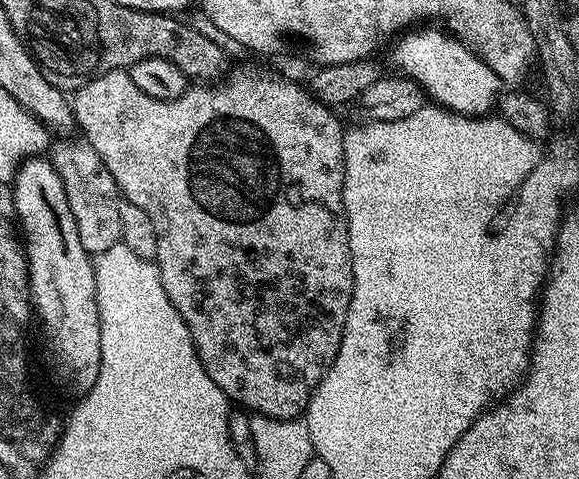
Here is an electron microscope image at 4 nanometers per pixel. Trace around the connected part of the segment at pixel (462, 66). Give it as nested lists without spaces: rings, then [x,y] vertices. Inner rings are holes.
[[[437,25],[411,28],[393,43],[397,73],[418,83],[431,103],[445,106],[455,114],[489,115],[500,98],[500,83],[496,72],[492,72],[486,61],[479,58],[466,43],[445,29],[437,30],[434,26]]]

